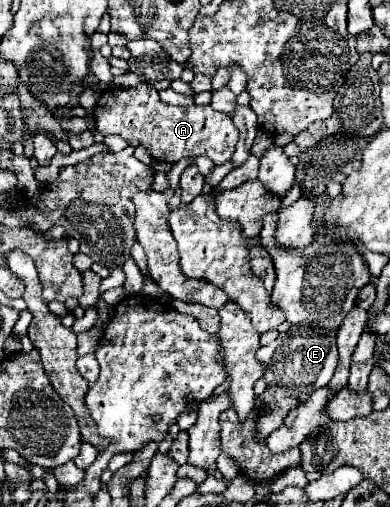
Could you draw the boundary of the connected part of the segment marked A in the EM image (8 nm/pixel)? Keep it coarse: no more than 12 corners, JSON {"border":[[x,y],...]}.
{"border":[[146,82],[106,88],[102,136],[170,164],[232,158],[238,130],[210,104],[166,104]]}

